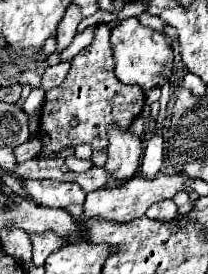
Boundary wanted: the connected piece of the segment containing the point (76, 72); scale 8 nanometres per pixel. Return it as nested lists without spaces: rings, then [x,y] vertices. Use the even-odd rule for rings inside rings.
[[[99,23],[95,31],[95,39],[89,47],[85,47],[79,55],[75,55],[69,75],[65,81],[47,91],[43,107],[41,107],[41,131],[39,137],[43,141],[41,157],[51,157],[53,153],[69,147],[89,143],[95,151],[107,147],[107,127],[111,123],[119,123],[121,127],[129,127],[141,113],[145,105],[145,93],[137,85],[123,85],[115,79],[113,73],[113,49],[109,43],[109,25]],[[77,119],[77,127],[71,127],[71,121]]]

